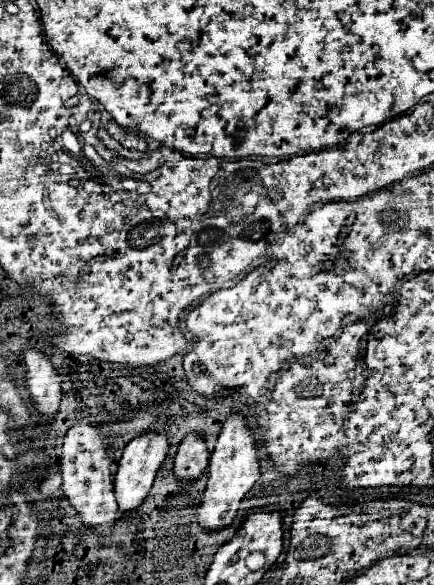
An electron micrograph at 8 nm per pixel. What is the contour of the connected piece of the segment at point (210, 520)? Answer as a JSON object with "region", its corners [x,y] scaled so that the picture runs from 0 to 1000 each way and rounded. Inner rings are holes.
{"region":[[[528,709],[528,720],[514,726],[514,737],[495,757],[495,768],[491,768],[482,788],[486,788],[482,791],[482,822],[477,822],[477,836],[468,843],[463,863],[454,870],[454,894],[472,908],[505,908],[537,894],[537,887],[546,884],[555,853],[597,819],[592,761],[555,709]]]}

